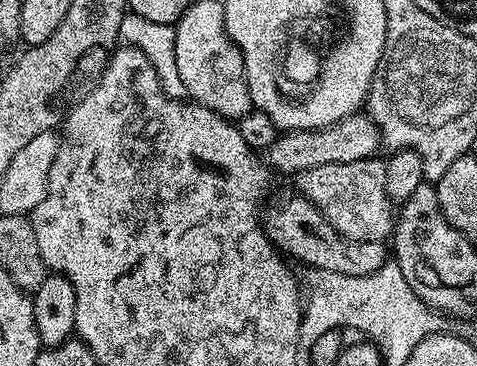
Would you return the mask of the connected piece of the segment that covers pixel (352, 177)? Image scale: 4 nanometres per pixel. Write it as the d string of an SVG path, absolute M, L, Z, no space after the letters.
M381 157L363 158L361 162L329 162L301 171L301 193L332 224L337 234L348 240L380 240L391 237L396 221L390 197L386 194L386 163Z

